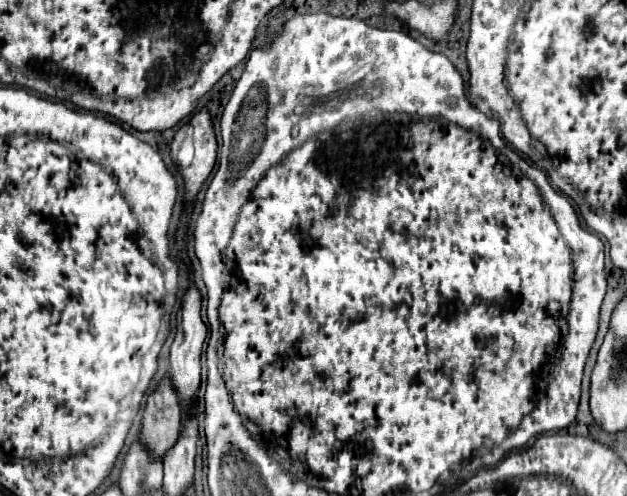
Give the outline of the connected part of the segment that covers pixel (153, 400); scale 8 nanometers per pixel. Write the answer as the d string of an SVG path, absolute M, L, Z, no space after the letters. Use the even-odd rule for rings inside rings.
M170 376L162 378L156 390L146 398L144 420L142 420L142 440L158 456L162 456L178 438L180 430L178 394L170 386Z

